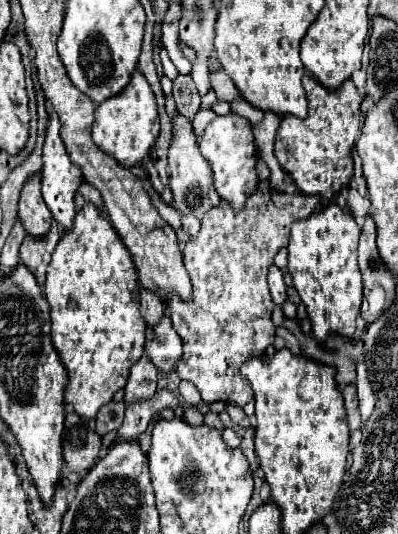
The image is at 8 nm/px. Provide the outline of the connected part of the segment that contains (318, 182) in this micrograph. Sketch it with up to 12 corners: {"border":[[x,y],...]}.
{"border":[[306,75],[308,117],[282,119],[274,153],[300,193],[354,175],[362,95]]}

